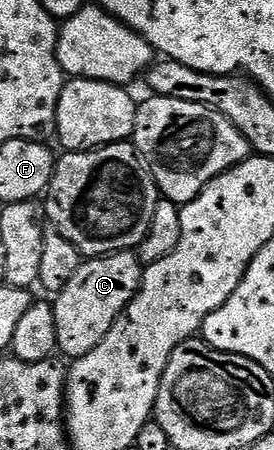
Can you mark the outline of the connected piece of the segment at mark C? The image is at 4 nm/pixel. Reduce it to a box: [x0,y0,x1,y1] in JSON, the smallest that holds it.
[53,251,144,358]

